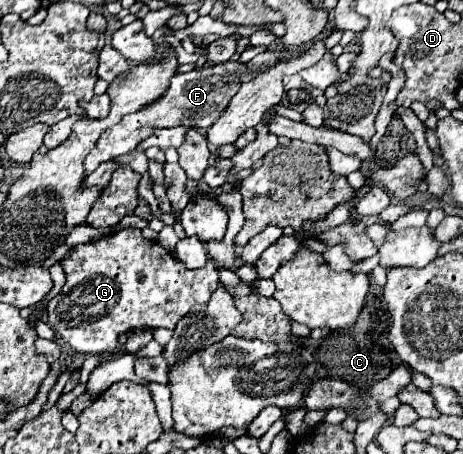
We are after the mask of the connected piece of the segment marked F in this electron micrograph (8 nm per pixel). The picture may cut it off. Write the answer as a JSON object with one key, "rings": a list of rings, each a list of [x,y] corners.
{"rings":[[[305,46],[299,48],[281,48],[277,52],[263,52],[259,56],[255,56],[249,64],[241,64],[237,60],[229,60],[223,64],[217,64],[213,68],[205,68],[205,70],[191,70],[187,74],[175,74],[171,78],[171,84],[167,88],[167,92],[163,94],[163,98],[159,98],[159,102],[153,102],[151,106],[145,106],[143,110],[137,110],[135,114],[127,114],[127,118],[123,118],[121,122],[117,122],[115,126],[111,126],[109,130],[105,130],[99,138],[99,142],[95,144],[95,148],[87,154],[87,158],[83,160],[85,166],[85,176],[89,176],[101,162],[113,160],[115,156],[121,154],[129,154],[135,150],[135,146],[149,138],[157,128],[173,128],[173,126],[187,126],[187,128],[199,128],[205,130],[209,128],[229,106],[231,98],[237,94],[243,78],[251,80],[259,70],[265,70],[267,66],[279,62],[279,60],[289,60],[297,54],[303,54]]]}

